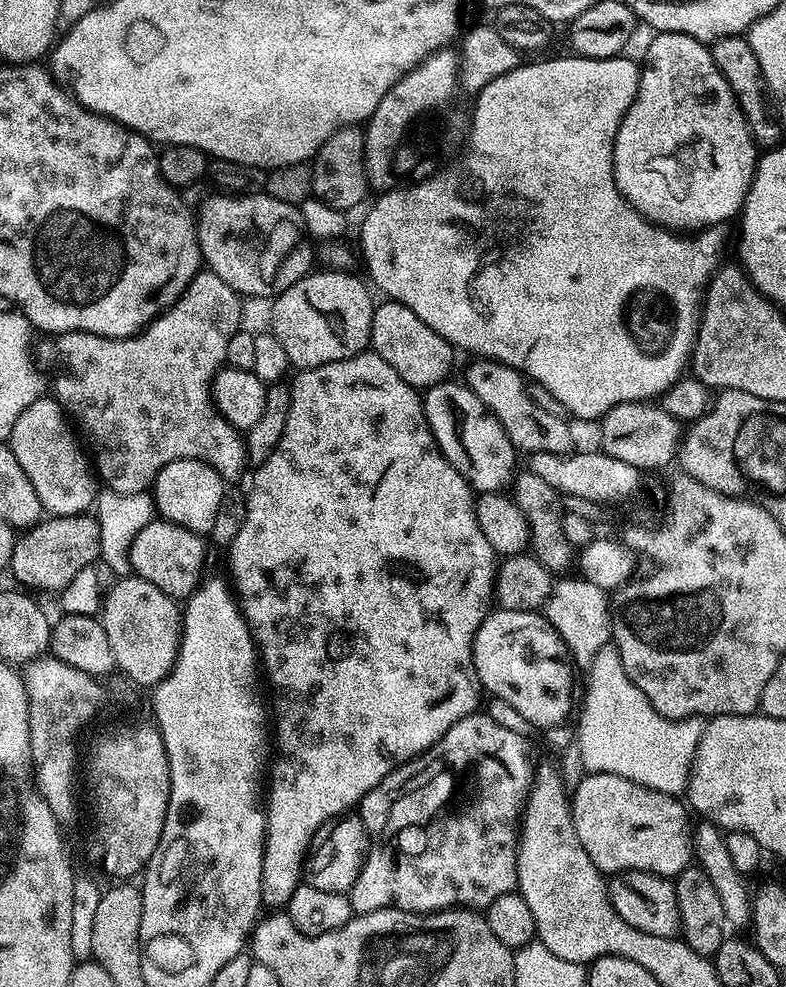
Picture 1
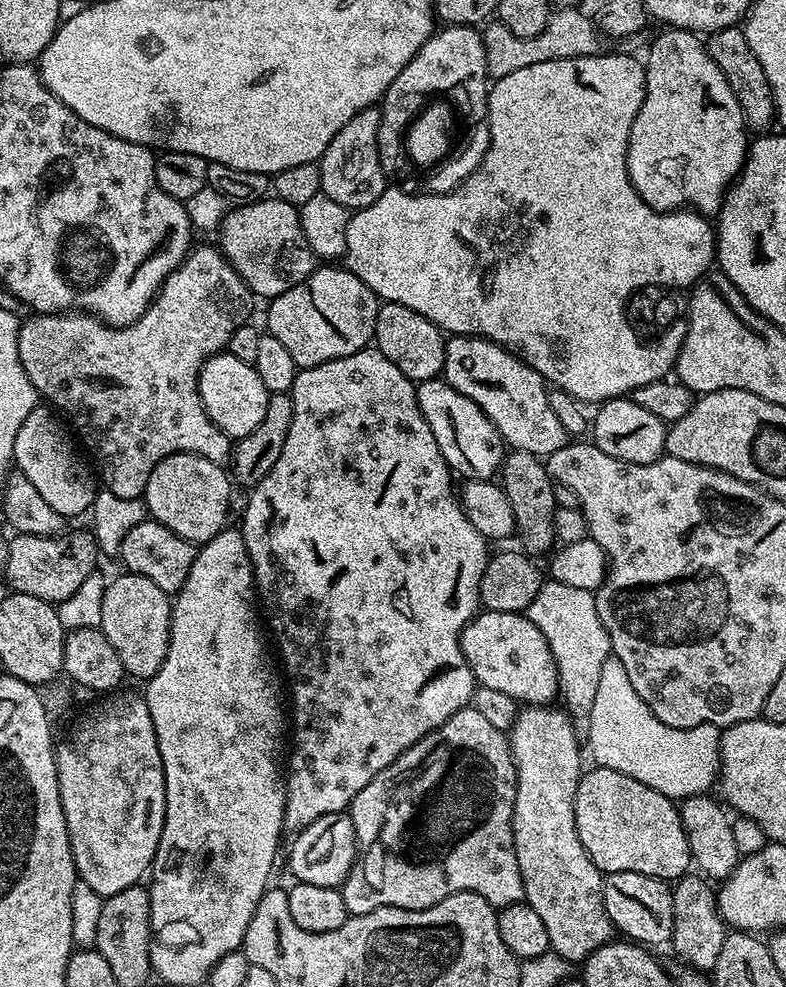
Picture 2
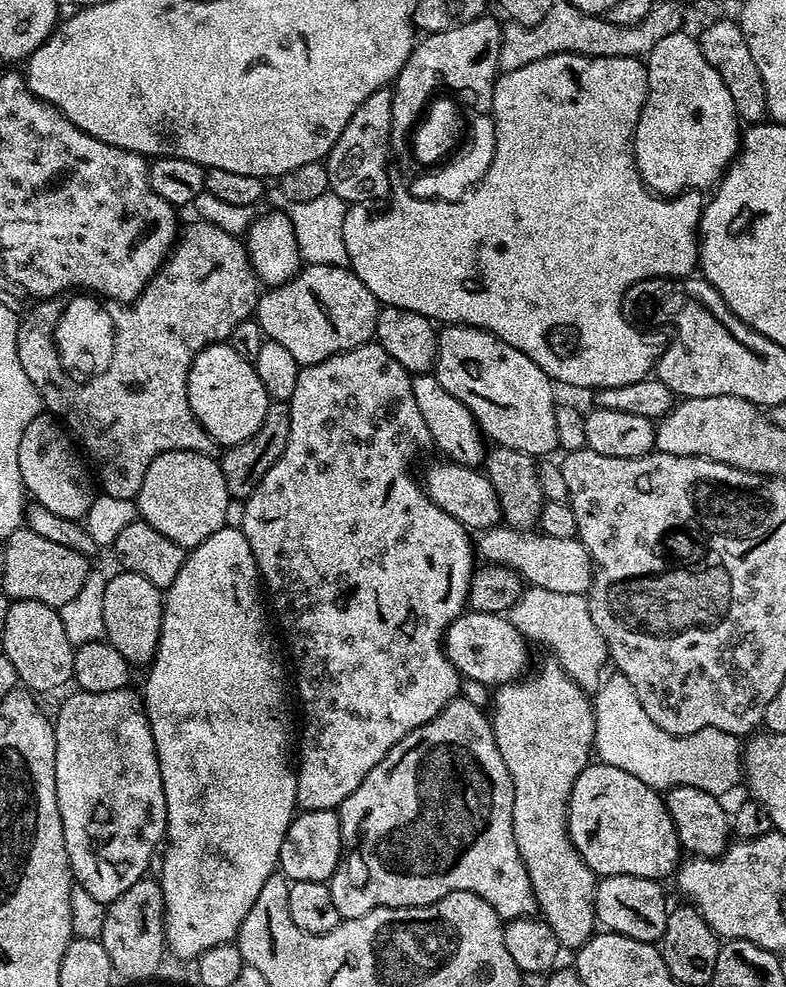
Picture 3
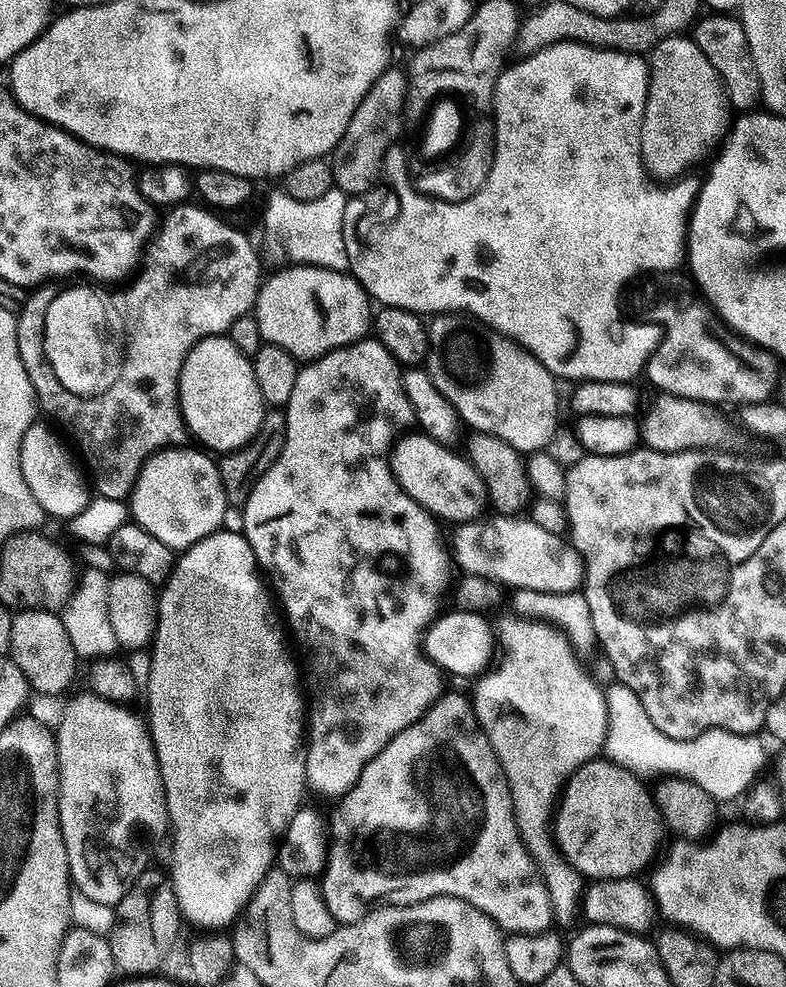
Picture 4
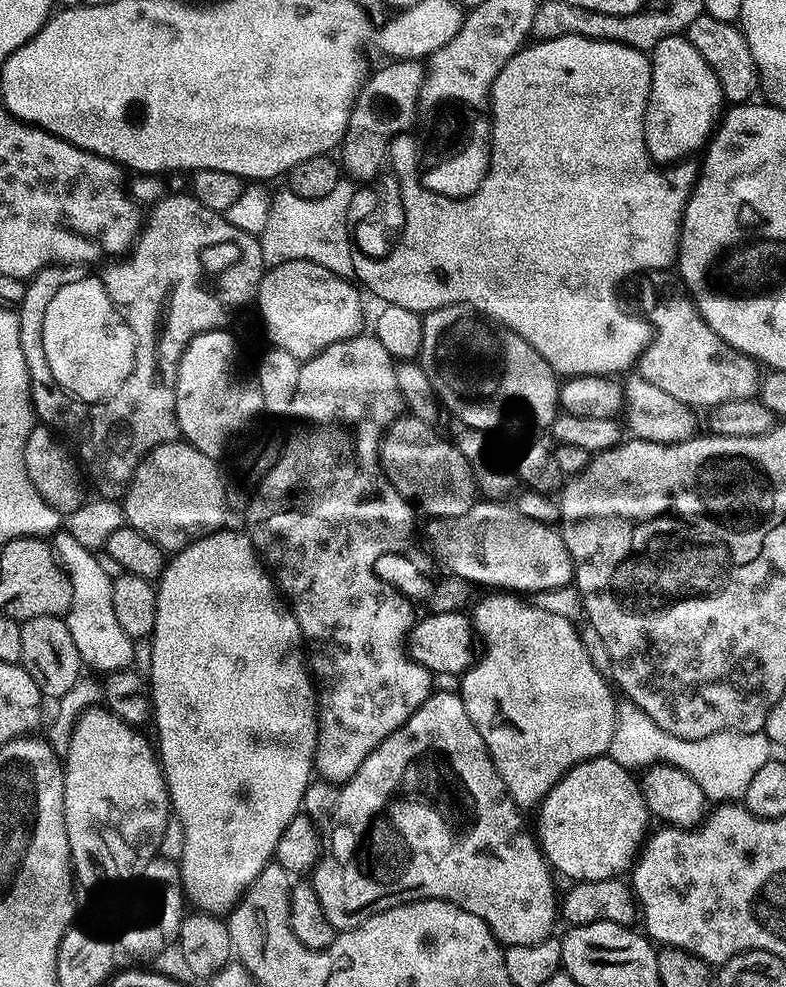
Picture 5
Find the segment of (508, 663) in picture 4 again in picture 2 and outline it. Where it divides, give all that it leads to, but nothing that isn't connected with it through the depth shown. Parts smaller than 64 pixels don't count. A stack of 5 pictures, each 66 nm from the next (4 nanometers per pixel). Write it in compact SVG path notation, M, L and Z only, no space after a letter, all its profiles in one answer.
M528 706L516 716L512 732L507 733L508 749L516 767L516 797L512 815L512 833L518 858L518 870L524 883L524 900L542 918L548 935L548 946L556 955L569 962L583 962L594 950L614 939L614 929L602 902L604 876L594 866L590 854L582 846L574 818L574 801L582 775L580 752L574 726L567 712L556 706Z

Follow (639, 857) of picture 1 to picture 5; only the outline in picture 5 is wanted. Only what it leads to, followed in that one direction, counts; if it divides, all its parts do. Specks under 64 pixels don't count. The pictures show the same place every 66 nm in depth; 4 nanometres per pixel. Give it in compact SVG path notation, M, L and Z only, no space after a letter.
M608 754L575 764L548 791L539 812L542 853L572 882L623 877L635 865L650 832L650 813L639 779Z

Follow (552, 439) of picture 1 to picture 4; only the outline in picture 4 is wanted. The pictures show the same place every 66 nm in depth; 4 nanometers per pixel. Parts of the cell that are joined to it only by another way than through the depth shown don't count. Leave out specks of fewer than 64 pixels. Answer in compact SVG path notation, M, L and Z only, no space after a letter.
M436 314L427 321L428 329L428 359L426 361L426 371L428 377L434 382L436 389L441 392L445 398L451 400L456 413L460 415L461 421L465 425L468 424L472 430L476 432L485 432L487 436L497 436L502 438L502 442L506 442L510 446L514 446L514 450L518 450L522 454L533 454L542 452L547 449L550 438L554 438L558 421L556 415L560 412L560 400L556 397L557 377L552 375L550 370L546 370L546 366L542 366L542 362L538 362L538 358L534 358L534 354L530 354L521 344L515 344L508 336L503 336L500 332L496 332L493 328L489 328L487 324L477 322L475 319L469 318L464 314Z

